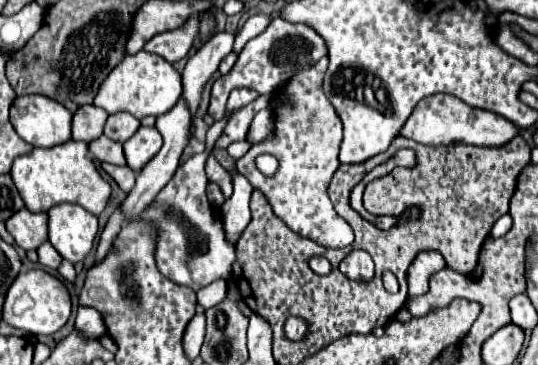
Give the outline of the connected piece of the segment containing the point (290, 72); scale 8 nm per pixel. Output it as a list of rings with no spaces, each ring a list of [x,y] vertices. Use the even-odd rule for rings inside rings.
[[[274,18],[272,24],[256,38],[252,38],[246,48],[240,52],[234,68],[226,74],[220,76],[214,84],[212,84],[212,92],[210,92],[210,106],[208,106],[208,114],[214,120],[222,120],[224,118],[224,108],[226,108],[226,100],[228,94],[234,88],[254,88],[256,92],[274,92],[278,90],[282,84],[286,84],[286,80],[290,80],[290,76],[294,76],[296,72],[316,64],[322,56],[326,56],[326,46],[324,40],[306,24],[292,24],[286,22],[282,18]]]

